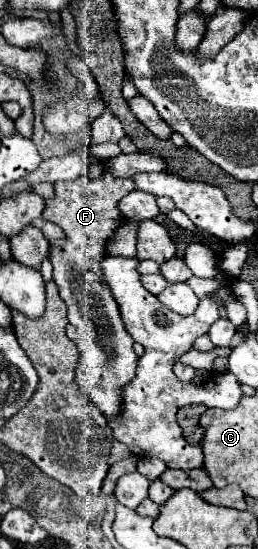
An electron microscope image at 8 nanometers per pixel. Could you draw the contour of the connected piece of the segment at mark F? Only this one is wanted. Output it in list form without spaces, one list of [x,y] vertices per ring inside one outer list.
[[[103,173],[99,179],[87,179],[87,177],[77,177],[75,181],[59,181],[55,185],[55,197],[47,201],[45,211],[43,211],[43,219],[49,219],[53,223],[57,223],[67,239],[59,245],[51,247],[51,265],[53,265],[53,281],[59,287],[59,295],[65,301],[67,309],[69,309],[69,323],[73,323],[77,327],[79,339],[77,339],[77,347],[79,347],[79,367],[77,367],[77,381],[81,385],[81,389],[89,395],[89,399],[103,411],[103,415],[109,417],[117,417],[117,413],[121,411],[121,389],[125,389],[125,385],[135,377],[135,369],[137,369],[137,355],[133,351],[133,337],[129,337],[129,333],[125,333],[125,325],[121,321],[117,303],[107,287],[107,283],[101,277],[101,269],[99,269],[99,261],[105,253],[105,241],[115,233],[115,229],[121,225],[123,217],[117,209],[117,203],[121,197],[125,197],[127,193],[131,193],[133,187],[133,179],[115,179],[109,173]]]

